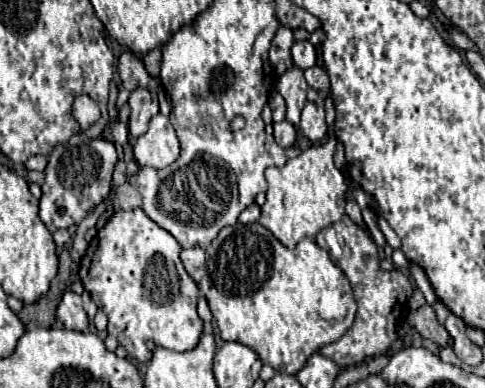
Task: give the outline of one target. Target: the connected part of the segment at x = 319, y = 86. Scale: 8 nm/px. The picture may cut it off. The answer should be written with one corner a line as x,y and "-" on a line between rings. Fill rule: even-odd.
321,67
305,69
305,79
307,79
309,87
313,87
321,97
327,97
327,93
329,93
329,79
327,79
327,73

